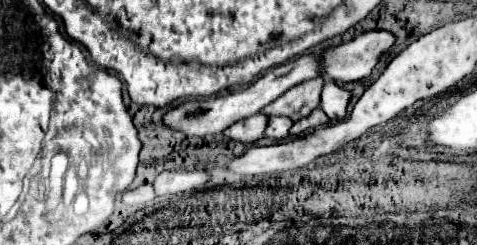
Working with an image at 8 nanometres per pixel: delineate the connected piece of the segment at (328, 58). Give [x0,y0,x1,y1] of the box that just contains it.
[321,31,395,81]

